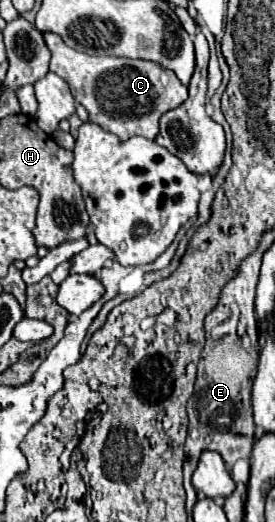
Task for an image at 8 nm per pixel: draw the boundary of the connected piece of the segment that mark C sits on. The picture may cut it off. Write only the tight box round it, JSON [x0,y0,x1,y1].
[43,33,187,141]

